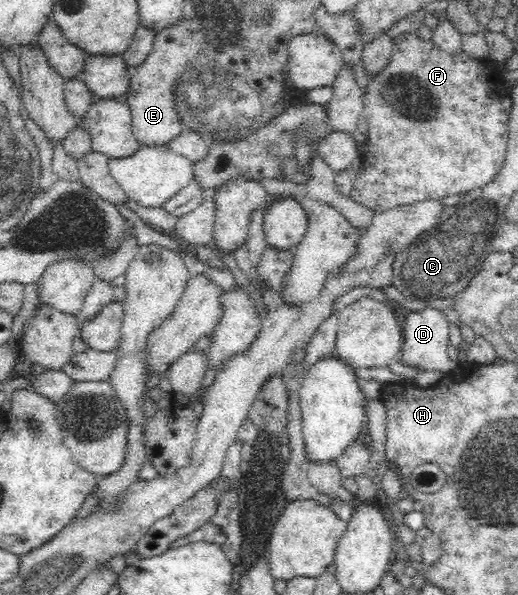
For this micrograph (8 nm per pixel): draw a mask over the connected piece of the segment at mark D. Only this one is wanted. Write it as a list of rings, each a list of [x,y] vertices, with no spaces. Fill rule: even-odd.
[[[428,304],[420,311],[412,311],[402,323],[403,344],[399,359],[403,363],[419,367],[419,369],[439,370],[443,374],[455,369],[459,364],[449,357],[449,336],[451,336],[451,322],[442,310]]]

